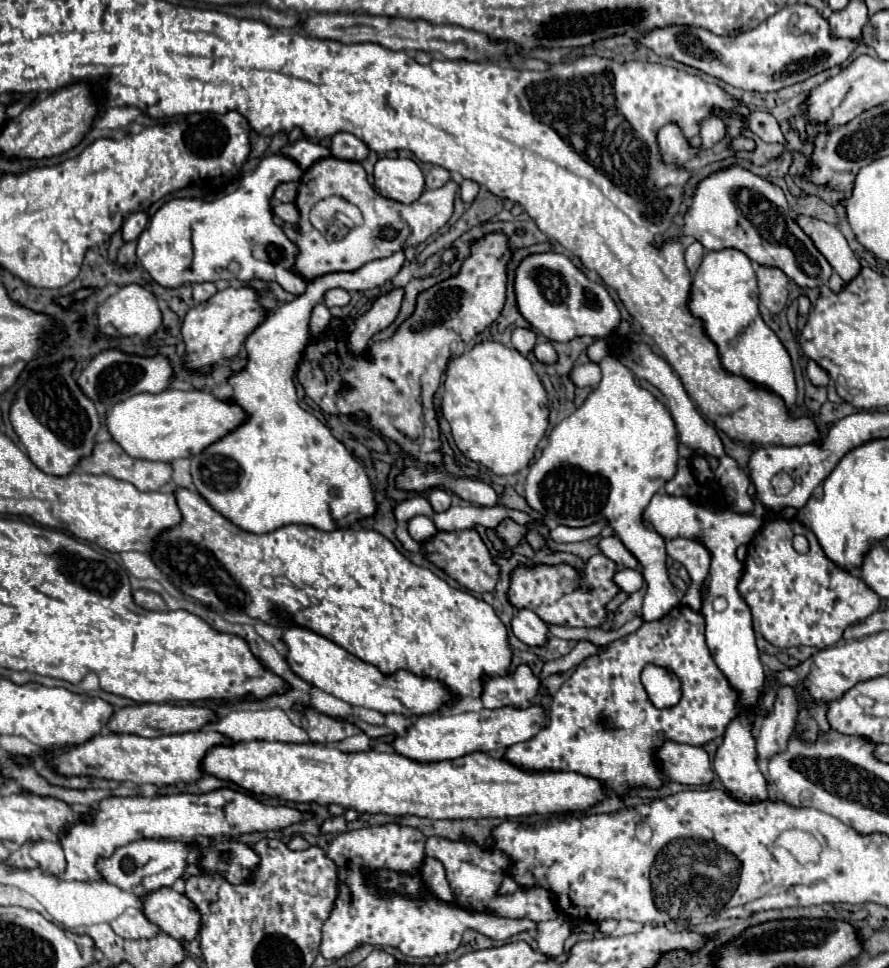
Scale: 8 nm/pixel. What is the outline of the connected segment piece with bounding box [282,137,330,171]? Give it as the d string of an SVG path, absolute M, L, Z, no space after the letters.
M302 137L302 139L294 141L294 143L288 143L288 145L282 149L282 153L288 155L290 159L294 159L294 161L306 171L306 169L308 169L312 163L316 163L318 159L328 157L328 155L330 155L330 149L324 147L324 145L320 145L320 143L310 141L308 137Z

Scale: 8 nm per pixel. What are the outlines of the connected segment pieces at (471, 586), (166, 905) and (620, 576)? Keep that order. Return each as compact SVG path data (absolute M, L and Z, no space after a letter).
M464 529L464 531L438 531L434 537L422 543L422 553L430 563L434 563L438 569L442 569L448 577L458 581L462 587L474 593L488 593L494 591L496 581L500 579L500 567L492 559L486 543L478 535L476 529Z
M170 887L144 895L142 911L150 923L178 941L192 941L198 937L200 913L186 895L176 893Z
M620 569L614 577L616 585L626 593L636 593L644 585L644 577L638 569Z

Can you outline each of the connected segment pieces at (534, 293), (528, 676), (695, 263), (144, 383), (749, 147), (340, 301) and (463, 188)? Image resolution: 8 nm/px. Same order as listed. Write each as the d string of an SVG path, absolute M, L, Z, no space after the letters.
M534 253L520 261L514 273L514 293L520 315L532 329L550 341L570 341L574 337L608 337L620 325L620 311L604 285L590 281L562 253Z
M520 665L514 673L506 677L494 677L484 681L482 691L482 703L486 709L498 709L498 707L528 707L534 695L538 693L540 681L534 677L530 667Z
M694 241L688 249L686 249L686 267L694 273L700 267L700 261L704 257L704 247L700 241Z
M116 349L104 351L98 357L94 357L80 373L78 377L78 387L84 391L84 395L92 401L100 401L106 407L116 405L118 401L124 401L132 395L138 393L160 393L168 387L172 377L172 367L166 357L134 357L134 355L124 355Z
M738 133L730 139L730 149L734 149L734 151L754 151L754 147L756 147L754 139L746 137L744 133Z
M340 287L330 289L324 295L324 303L328 307L344 307L344 305L348 305L348 301L350 301L350 293L344 291L344 289L340 289Z
M462 181L460 183L460 197L464 203L472 203L478 195L478 183L474 181Z

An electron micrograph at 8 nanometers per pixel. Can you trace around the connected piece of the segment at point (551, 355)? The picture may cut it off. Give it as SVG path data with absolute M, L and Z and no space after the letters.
M549 341L537 343L533 352L536 358L545 364L553 364L558 359L557 353Z

